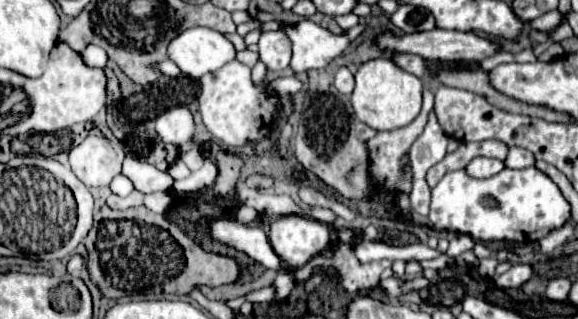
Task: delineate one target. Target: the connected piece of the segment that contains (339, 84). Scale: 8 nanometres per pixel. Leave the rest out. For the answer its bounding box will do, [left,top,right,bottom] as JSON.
[336,68,354,96]

